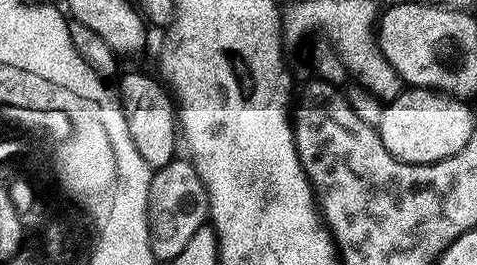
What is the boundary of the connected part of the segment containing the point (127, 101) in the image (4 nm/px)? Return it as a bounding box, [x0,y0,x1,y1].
[119,73,177,171]

